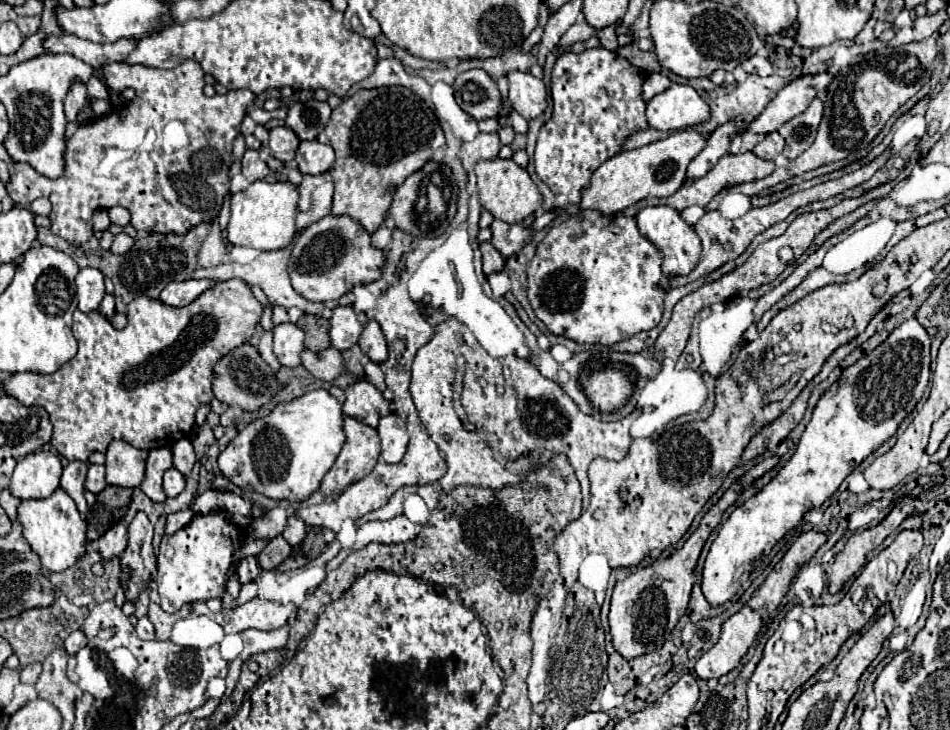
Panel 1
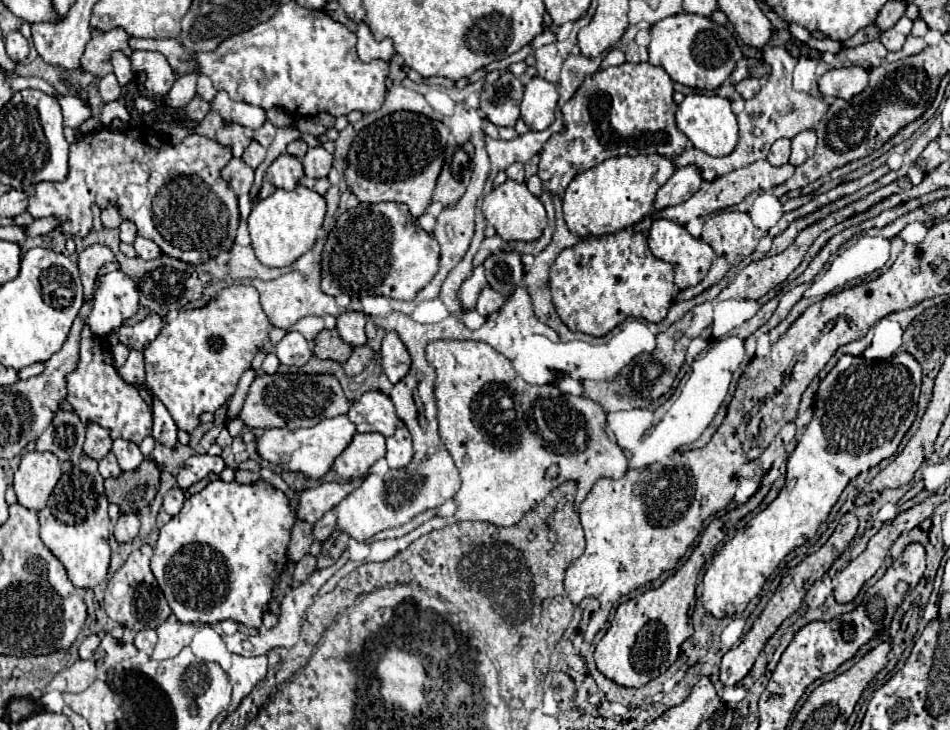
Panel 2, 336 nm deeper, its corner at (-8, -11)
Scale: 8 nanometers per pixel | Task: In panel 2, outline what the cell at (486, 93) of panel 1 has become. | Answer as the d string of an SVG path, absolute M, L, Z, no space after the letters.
M503 72L495 84L485 86L481 94L481 110L487 114L487 120L497 126L515 126L523 86L523 80L511 72Z

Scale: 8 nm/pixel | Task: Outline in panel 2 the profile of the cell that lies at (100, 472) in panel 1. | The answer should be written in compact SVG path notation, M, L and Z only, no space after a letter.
M109 452L103 460L99 460L99 472L103 478L117 478L121 474L121 468L119 468L113 452Z

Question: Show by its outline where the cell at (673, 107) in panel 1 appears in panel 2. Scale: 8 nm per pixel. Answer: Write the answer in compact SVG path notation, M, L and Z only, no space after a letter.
M689 94L677 108L677 126L691 140L691 144L709 156L727 156L735 150L739 140L737 118L731 110L731 102L721 96Z

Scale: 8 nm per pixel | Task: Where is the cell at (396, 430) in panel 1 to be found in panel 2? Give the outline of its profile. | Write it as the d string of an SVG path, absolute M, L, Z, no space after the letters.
M397 428L391 438L387 438L387 454L385 454L389 468L403 468L413 458L411 434L407 428Z

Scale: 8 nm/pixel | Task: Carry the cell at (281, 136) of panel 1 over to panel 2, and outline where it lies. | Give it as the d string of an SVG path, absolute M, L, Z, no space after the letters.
M283 152L265 172L265 178L275 186L283 190L293 190L299 180L303 178L303 166L295 156L289 156Z

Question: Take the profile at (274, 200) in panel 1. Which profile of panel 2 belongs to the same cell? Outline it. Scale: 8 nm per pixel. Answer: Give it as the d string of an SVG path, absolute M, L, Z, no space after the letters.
M297 186L291 192L275 190L275 194L271 194L269 198L259 200L253 206L247 220L255 256L261 260L261 264L273 268L293 264L299 256L303 256L307 250L313 248L317 240L317 232L323 224L325 210L327 210L325 198L305 186Z

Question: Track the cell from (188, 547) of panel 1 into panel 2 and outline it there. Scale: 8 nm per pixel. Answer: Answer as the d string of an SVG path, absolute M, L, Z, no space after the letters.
M217 478L199 494L187 498L181 512L161 528L155 554L151 558L151 570L173 614L181 622L217 624L223 620L235 620L251 628L261 628L273 588L287 564L287 546L291 540L291 528L297 522L295 512L299 496L301 492L295 492L291 498L267 480L239 484Z

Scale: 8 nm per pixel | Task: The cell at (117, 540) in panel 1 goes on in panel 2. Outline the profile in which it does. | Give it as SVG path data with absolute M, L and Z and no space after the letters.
M129 512L129 514L121 514L119 516L119 520L115 522L115 538L117 538L117 542L119 544L123 544L123 542L129 542L129 540L133 540L137 534L139 534L139 518L137 518L137 514L133 514L133 512Z

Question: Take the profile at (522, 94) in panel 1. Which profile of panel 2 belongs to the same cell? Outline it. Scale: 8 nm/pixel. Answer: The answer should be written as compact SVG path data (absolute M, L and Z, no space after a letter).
M541 76L531 78L525 84L521 100L521 120L529 130L545 130L555 120L555 106L559 100L557 86Z

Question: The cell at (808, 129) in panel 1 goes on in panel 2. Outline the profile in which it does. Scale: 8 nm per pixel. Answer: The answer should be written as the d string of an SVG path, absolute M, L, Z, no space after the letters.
M805 130L801 134L797 134L793 140L791 140L791 164L793 166L799 166L803 164L809 156L813 156L815 152L815 142L817 142L817 136L813 130Z

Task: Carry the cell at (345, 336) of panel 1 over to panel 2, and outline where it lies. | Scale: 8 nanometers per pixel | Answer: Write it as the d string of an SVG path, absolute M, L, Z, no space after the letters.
M343 312L337 316L337 330L347 344L361 346L367 342L365 322L367 316L363 312Z

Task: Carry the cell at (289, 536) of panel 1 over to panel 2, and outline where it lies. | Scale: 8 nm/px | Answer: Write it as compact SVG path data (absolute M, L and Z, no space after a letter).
M331 510L313 526L313 536L317 542L325 542L335 528L337 528L337 514L335 510Z

